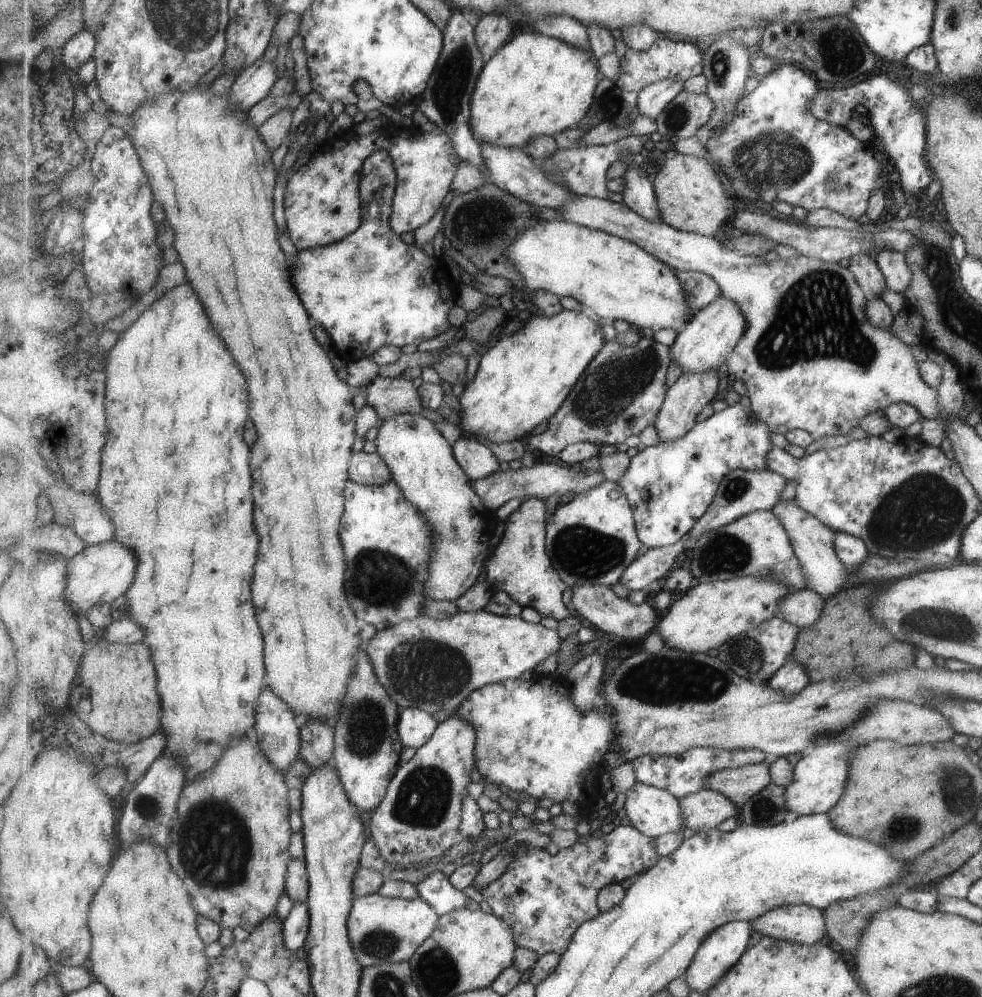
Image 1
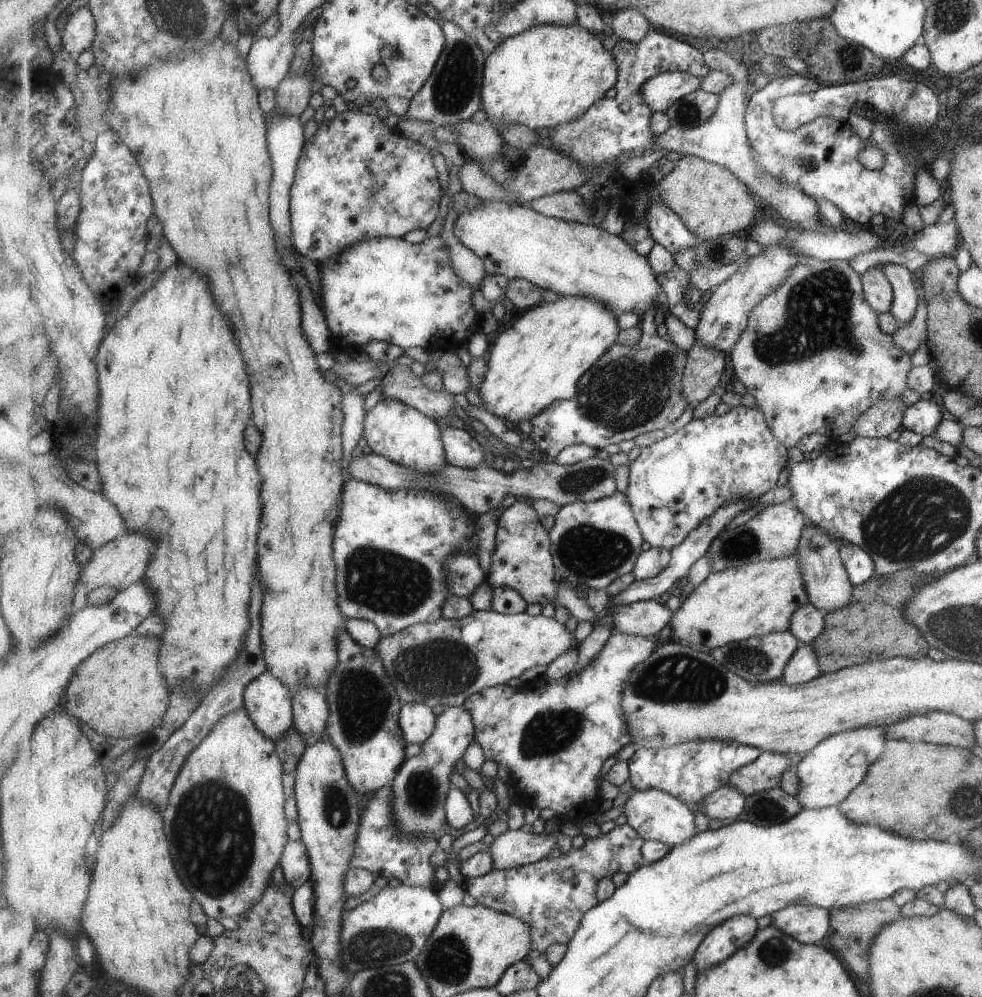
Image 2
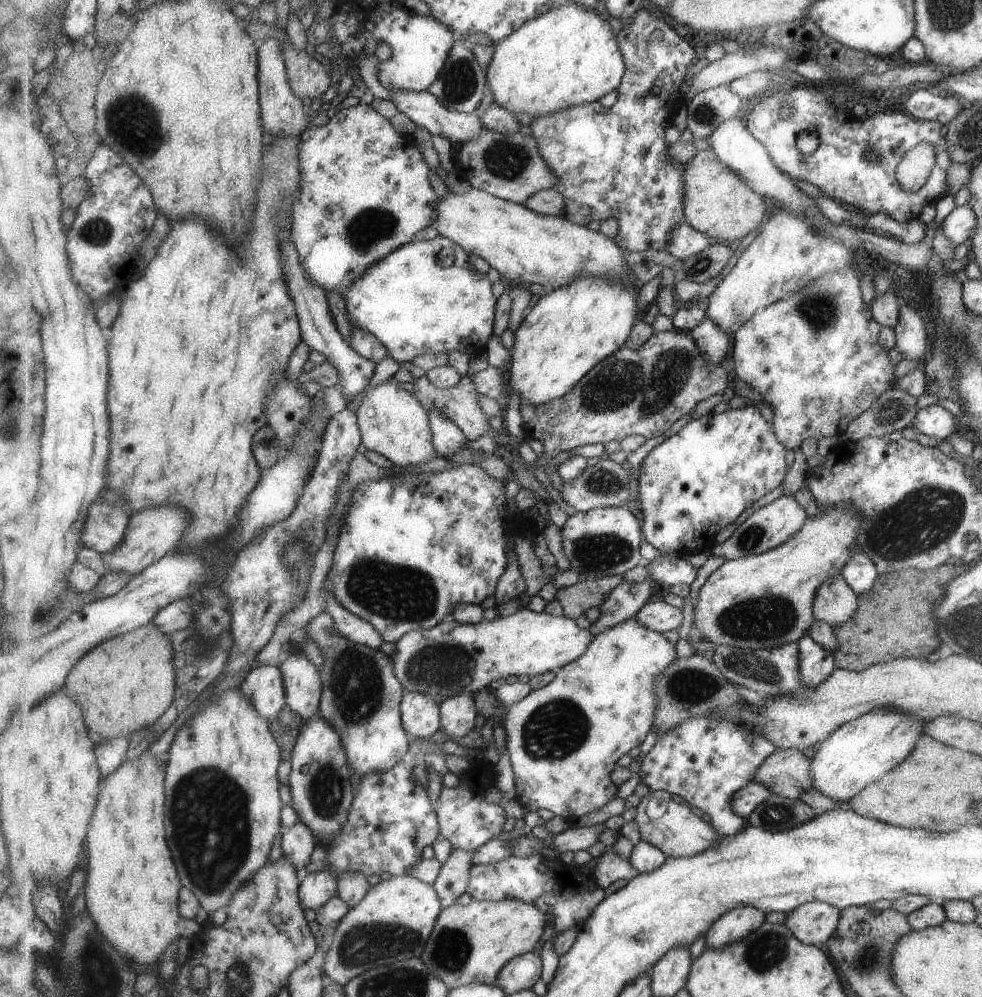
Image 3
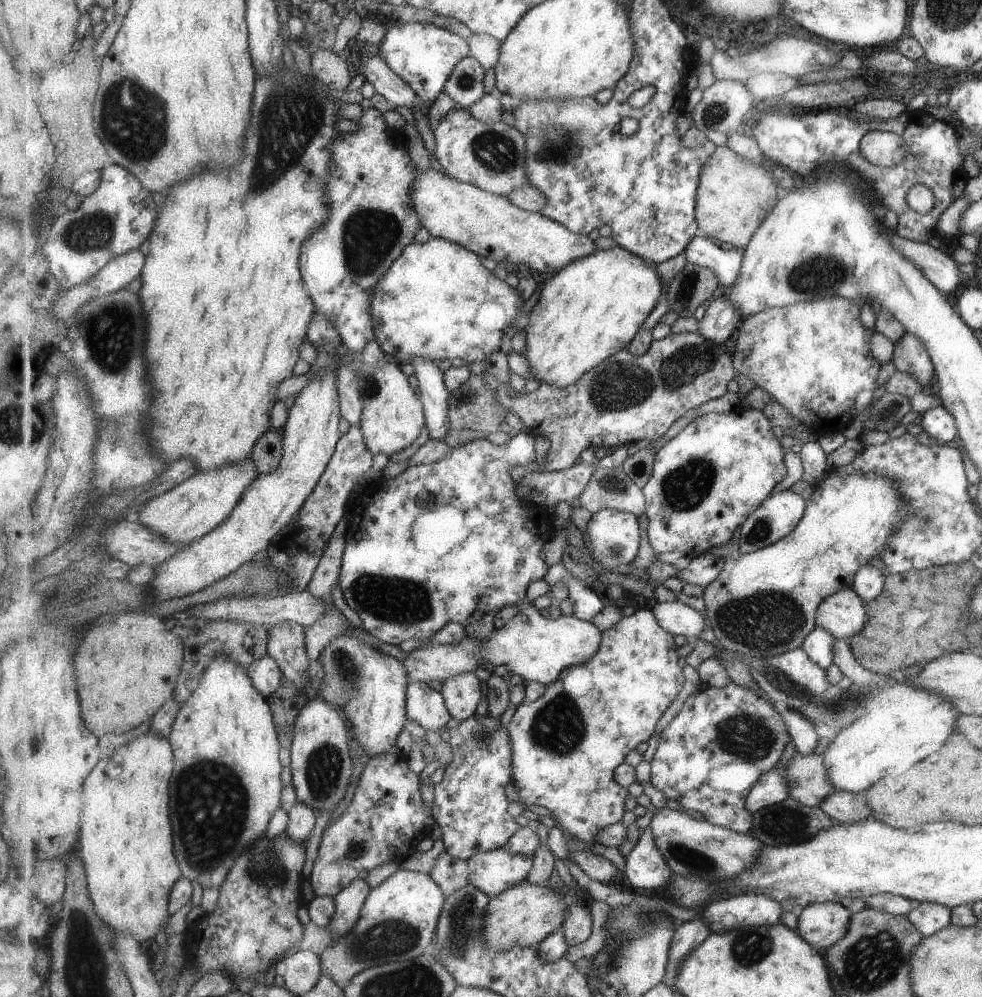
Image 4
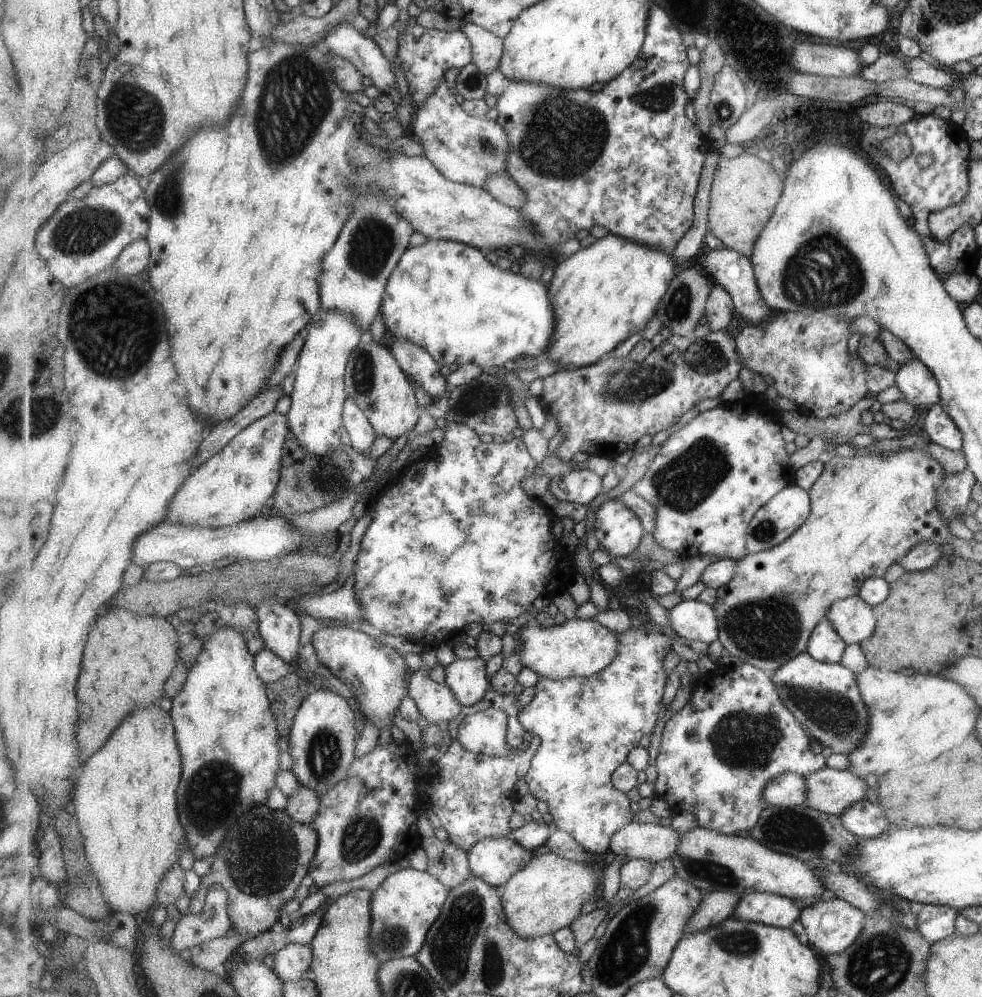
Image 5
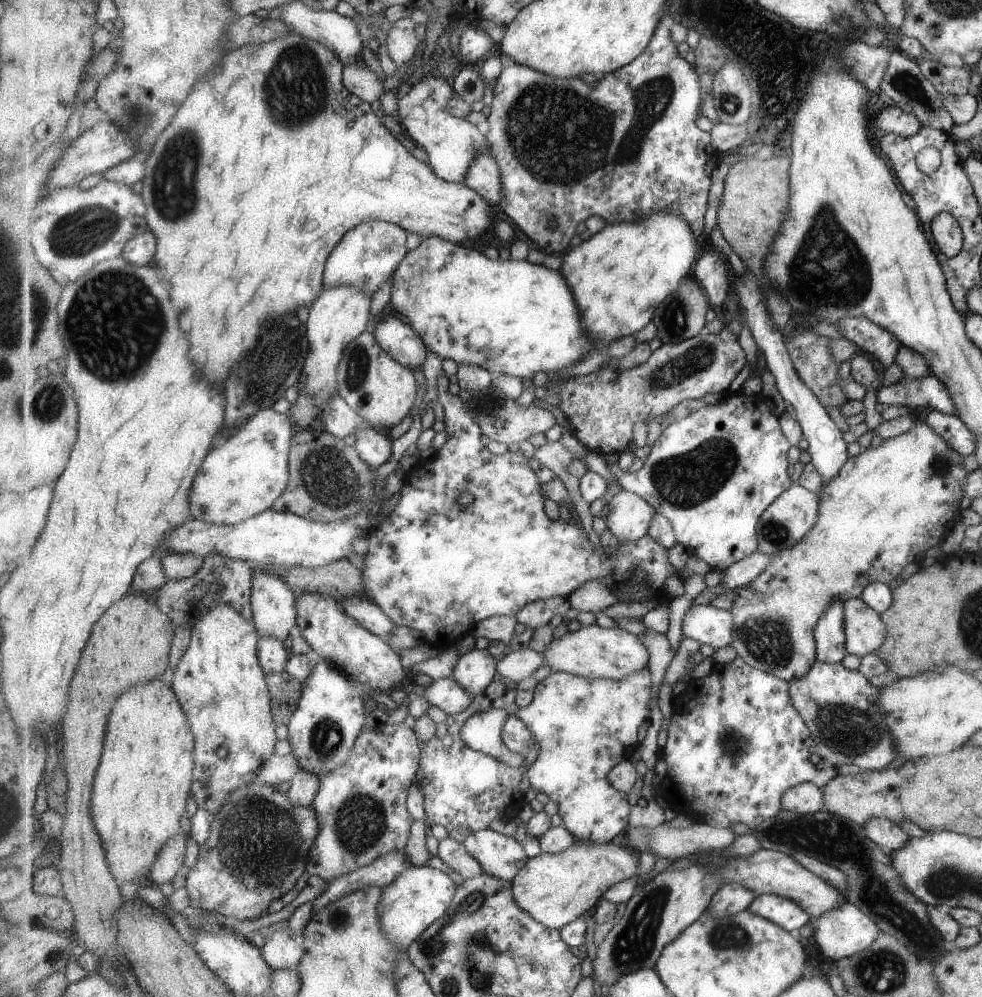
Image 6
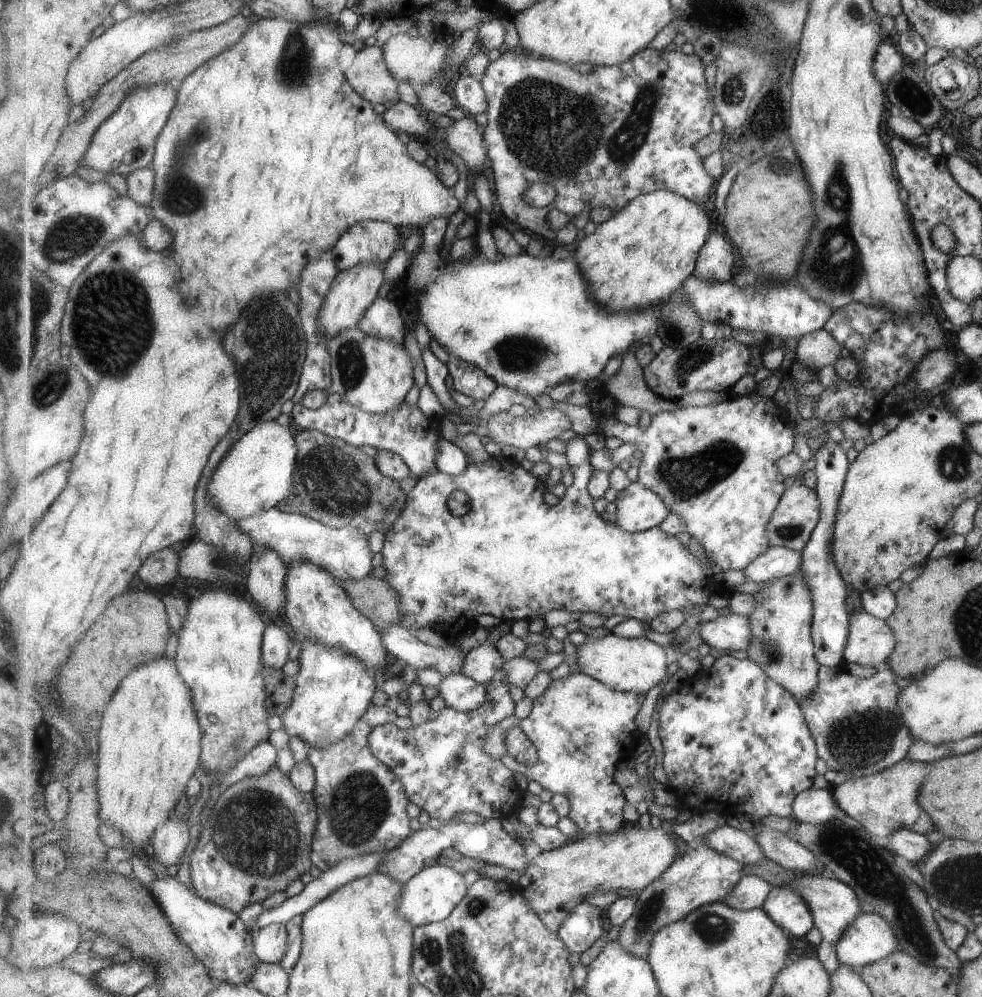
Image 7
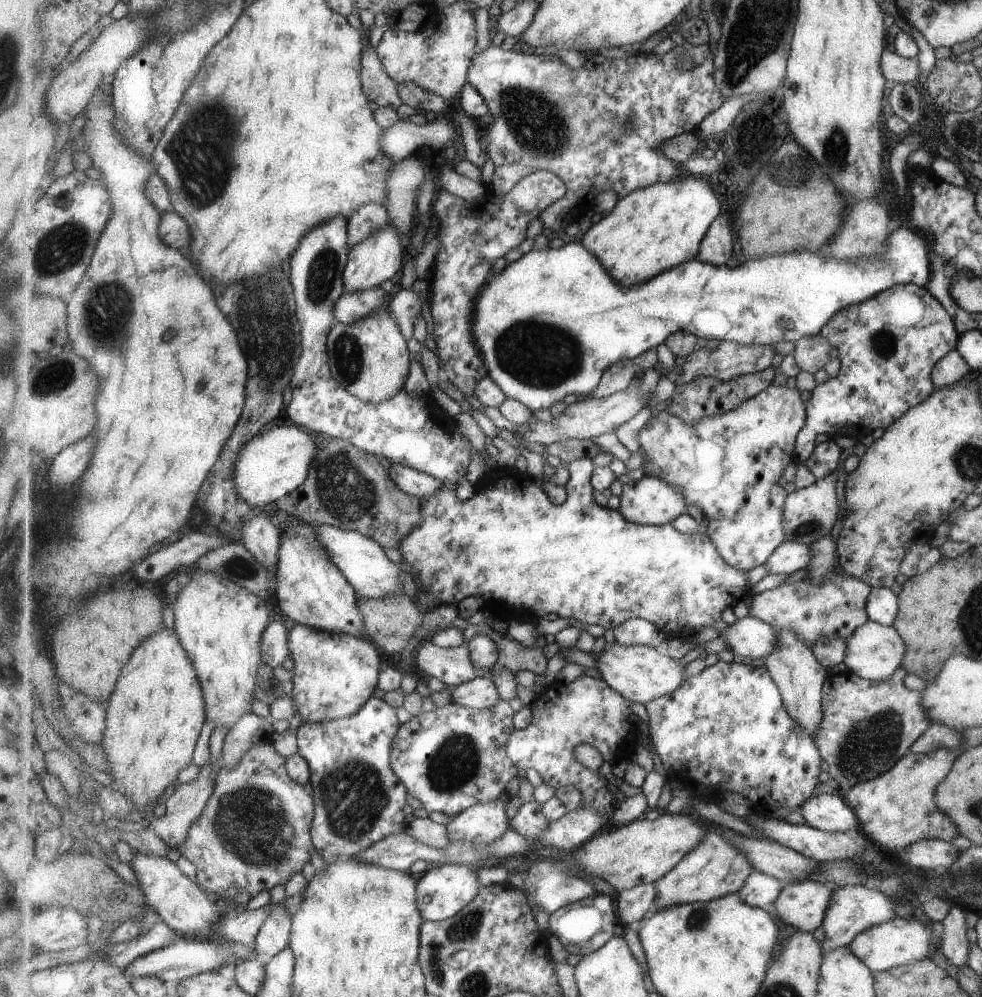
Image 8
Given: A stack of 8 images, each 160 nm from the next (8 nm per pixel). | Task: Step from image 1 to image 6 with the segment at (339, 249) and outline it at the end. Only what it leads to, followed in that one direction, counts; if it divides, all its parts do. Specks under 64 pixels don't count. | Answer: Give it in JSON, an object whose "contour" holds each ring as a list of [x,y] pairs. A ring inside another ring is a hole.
{"contour":[[[429,236],[429,238],[423,239],[415,250],[408,253],[408,257],[404,259],[404,262],[401,262],[392,278],[393,296],[391,296],[390,304],[396,309],[396,313],[399,313],[412,324],[420,338],[424,340],[426,348],[436,353],[440,359],[453,359],[458,365],[481,366],[481,368],[489,370],[496,376],[506,374],[518,378],[532,379],[539,372],[551,374],[551,372],[559,372],[561,369],[565,370],[567,366],[581,362],[581,358],[587,358],[589,354],[595,353],[596,349],[599,348],[600,343],[585,330],[583,316],[576,302],[576,295],[573,294],[568,279],[559,269],[551,270],[542,264],[532,264],[527,260],[491,260],[485,254],[481,254],[479,250],[463,248],[463,246],[443,239],[441,236]]]}

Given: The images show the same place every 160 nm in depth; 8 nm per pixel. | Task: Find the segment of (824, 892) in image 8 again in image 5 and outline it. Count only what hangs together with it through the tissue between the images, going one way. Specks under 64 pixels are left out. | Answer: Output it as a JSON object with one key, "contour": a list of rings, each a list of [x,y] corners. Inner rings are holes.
{"contour":[[[751,892],[743,895],[733,914],[739,920],[762,923],[775,927],[791,928],[795,920],[800,920],[802,909],[791,898],[769,892]]]}

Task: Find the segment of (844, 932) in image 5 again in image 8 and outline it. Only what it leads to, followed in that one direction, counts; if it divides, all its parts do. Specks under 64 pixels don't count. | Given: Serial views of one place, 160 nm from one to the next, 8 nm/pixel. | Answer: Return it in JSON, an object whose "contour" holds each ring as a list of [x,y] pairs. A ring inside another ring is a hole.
{"contour":[[[893,917],[879,925],[873,925],[869,929],[865,929],[859,935],[849,942],[847,948],[852,954],[873,973],[883,972],[885,969],[898,967],[899,965],[908,965],[913,961],[921,959],[929,959],[932,952],[939,948],[941,932],[943,927],[940,923],[932,922],[926,925],[917,919],[905,919],[901,917]]]}

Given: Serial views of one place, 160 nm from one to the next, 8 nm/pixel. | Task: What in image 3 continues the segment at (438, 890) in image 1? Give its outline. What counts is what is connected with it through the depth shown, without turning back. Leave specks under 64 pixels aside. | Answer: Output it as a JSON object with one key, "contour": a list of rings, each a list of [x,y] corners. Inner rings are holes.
{"contour":[[[400,763],[392,770],[376,771],[362,778],[348,822],[341,835],[325,850],[328,855],[325,870],[303,877],[300,898],[304,910],[317,912],[331,898],[338,897],[342,873],[361,872],[368,877],[387,872],[395,877],[408,875],[421,862],[423,850],[432,846],[440,834],[440,823],[429,792],[416,784],[413,769]]]}

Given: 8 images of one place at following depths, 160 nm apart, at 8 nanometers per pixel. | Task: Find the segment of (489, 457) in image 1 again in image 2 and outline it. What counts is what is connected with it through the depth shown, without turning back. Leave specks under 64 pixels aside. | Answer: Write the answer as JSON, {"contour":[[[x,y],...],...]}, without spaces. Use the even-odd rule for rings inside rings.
{"contour":[[[452,427],[442,429],[442,433],[449,464],[466,469],[485,466],[485,450],[475,440],[472,430]]]}

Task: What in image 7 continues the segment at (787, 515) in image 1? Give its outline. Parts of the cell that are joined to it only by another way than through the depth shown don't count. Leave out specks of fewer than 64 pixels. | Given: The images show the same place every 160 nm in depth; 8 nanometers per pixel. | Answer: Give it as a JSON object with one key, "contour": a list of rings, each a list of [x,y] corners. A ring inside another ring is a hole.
{"contour":[[[861,606],[848,615],[848,635],[842,652],[846,663],[876,668],[879,662],[887,662],[895,644],[895,635],[884,619],[865,612]]]}

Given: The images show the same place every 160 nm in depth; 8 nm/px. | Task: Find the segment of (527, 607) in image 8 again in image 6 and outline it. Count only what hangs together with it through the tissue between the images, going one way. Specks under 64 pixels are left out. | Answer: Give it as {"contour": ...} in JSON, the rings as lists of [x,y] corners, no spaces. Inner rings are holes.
{"contour":[[[443,372],[437,379],[437,402],[439,402],[444,409],[445,420],[445,431],[449,434],[449,437],[443,447],[438,450],[436,456],[431,456],[427,461],[421,463],[420,461],[414,466],[410,473],[406,473],[405,481],[399,490],[400,499],[396,504],[396,507],[392,512],[384,519],[383,523],[378,526],[373,533],[370,534],[367,539],[370,542],[368,551],[364,558],[364,578],[365,578],[365,592],[366,598],[370,601],[375,602],[378,606],[383,608],[383,611],[397,627],[405,626],[409,629],[415,629],[420,631],[423,635],[424,642],[433,648],[436,647],[441,651],[447,651],[447,648],[451,648],[457,638],[461,639],[466,635],[473,633],[473,630],[477,625],[480,625],[482,621],[492,618],[493,616],[507,616],[517,617],[517,614],[528,606],[529,604],[536,601],[550,600],[557,596],[567,598],[579,590],[583,584],[591,582],[591,580],[601,580],[605,586],[609,586],[611,592],[617,594],[622,602],[627,603],[644,603],[650,600],[660,602],[666,595],[665,580],[671,576],[681,577],[682,572],[675,569],[669,563],[669,548],[659,544],[651,534],[647,534],[644,538],[639,538],[632,542],[621,542],[616,538],[611,538],[607,544],[601,544],[599,539],[599,545],[593,544],[589,540],[589,534],[581,526],[579,518],[576,517],[573,511],[572,516],[569,520],[551,520],[547,514],[545,514],[545,502],[543,502],[543,492],[541,491],[541,484],[537,476],[537,471],[533,470],[529,466],[531,458],[523,452],[523,450],[517,450],[517,452],[505,452],[501,456],[495,456],[493,452],[489,452],[487,446],[482,447],[481,445],[481,426],[475,420],[473,412],[465,408],[467,405],[464,400],[461,400],[459,396],[455,394],[455,385],[448,380],[448,377]],[[463,492],[471,493],[474,497],[474,501],[467,508],[463,508],[457,498],[463,494]]]}

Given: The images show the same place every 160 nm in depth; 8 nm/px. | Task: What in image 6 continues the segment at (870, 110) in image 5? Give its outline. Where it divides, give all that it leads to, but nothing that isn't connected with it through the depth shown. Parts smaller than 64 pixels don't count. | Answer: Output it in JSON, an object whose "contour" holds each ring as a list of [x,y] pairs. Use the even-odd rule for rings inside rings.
{"contour":[[[887,106],[875,114],[873,125],[883,132],[892,133],[901,138],[910,138],[921,128],[921,124],[913,114],[905,114],[902,108]]]}

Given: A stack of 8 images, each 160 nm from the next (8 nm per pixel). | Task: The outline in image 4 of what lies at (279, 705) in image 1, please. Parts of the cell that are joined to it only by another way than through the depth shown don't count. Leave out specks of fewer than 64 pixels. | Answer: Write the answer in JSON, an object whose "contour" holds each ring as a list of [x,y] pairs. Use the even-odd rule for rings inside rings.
{"contour":[[[270,655],[255,660],[255,662],[248,667],[248,674],[251,680],[253,680],[253,686],[255,686],[265,698],[268,698],[271,694],[275,694],[285,678],[279,662]]]}

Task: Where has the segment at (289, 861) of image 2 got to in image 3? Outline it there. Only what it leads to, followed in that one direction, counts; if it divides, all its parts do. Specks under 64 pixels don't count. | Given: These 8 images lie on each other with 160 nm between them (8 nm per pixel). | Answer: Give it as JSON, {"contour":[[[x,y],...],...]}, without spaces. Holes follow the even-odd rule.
{"contour":[[[300,820],[292,830],[285,833],[281,841],[284,856],[292,860],[292,864],[299,873],[303,873],[305,866],[309,864],[316,845],[317,839],[314,833],[303,820]]]}

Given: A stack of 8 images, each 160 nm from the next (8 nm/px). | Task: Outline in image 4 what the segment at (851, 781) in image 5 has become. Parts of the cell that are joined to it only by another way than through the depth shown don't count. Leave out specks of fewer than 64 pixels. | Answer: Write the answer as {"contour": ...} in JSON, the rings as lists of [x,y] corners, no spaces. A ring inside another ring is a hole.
{"contour":[[[824,754],[801,756],[789,764],[789,797],[801,802],[807,807],[821,808],[829,794],[839,792],[833,782],[829,782],[828,768],[825,767]]]}

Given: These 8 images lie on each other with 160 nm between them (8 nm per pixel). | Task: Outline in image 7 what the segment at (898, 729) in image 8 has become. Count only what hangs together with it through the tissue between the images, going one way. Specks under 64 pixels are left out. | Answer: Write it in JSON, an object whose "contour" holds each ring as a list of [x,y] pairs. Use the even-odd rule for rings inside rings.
{"contour":[[[825,665],[820,668],[820,684],[816,692],[803,699],[800,705],[804,708],[807,722],[816,738],[818,756],[830,770],[842,772],[847,778],[870,775],[895,764],[907,754],[907,749],[914,740],[902,721],[897,704],[901,689],[895,685],[895,677],[891,668],[882,672],[876,671],[869,678],[853,676],[842,668]]]}

